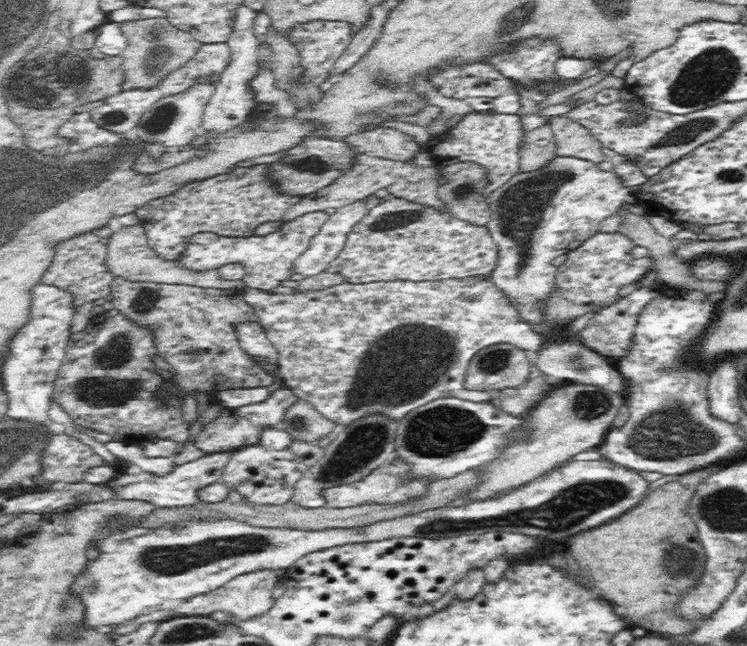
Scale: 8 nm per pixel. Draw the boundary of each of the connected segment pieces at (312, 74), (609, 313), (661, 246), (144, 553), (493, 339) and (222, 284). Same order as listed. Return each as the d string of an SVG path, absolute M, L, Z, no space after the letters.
M318 20L294 30L288 40L300 50L300 66L304 68L298 84L314 82L314 78L330 72L340 56L344 56L352 38L354 26L346 22Z
M656 284L650 286L650 288L640 288L636 292L632 292L630 296L626 298L618 298L618 302L610 304L608 308L600 310L594 314L594 318L586 324L586 328L578 334L578 338L588 346L588 348L594 348L596 352L600 352L602 356L624 356L628 352L628 344L630 344L630 338L634 334L634 326L638 324L638 318L640 318L640 312L644 312L644 308L648 306L648 302L652 302L658 294L656 294Z
M624 204L618 208L618 212L616 212L616 214L622 218L620 226L624 226L624 228L628 230L628 234L632 236L630 240L632 240L636 246L646 246L646 250L650 250L650 254L652 254L652 258L654 258L656 272L658 272L658 276L656 276L656 284L662 284L662 286L666 284L666 286L670 286L670 288L684 288L684 290L688 290L688 292L704 292L704 294L726 292L728 284L724 284L724 282L698 280L698 278L692 274L690 264L684 264L684 262L682 262L682 258L678 258L678 256L676 256L676 246L674 246L674 242L672 242L670 238L660 236L660 234L656 232L656 228L648 222L646 214L644 214L644 216L638 216L638 214L630 212Z
M596 460L596 462L564 462L562 468L554 468L540 480L534 480L530 484L524 484L520 488L514 488L514 492L500 496L500 498L488 498L478 502L462 502L448 508L436 508L428 512L420 512L416 516L396 518L388 522L376 522L364 528L332 528L332 530L316 530L316 532L304 532L304 530L290 530L290 528L258 528L248 522L230 520L230 518L188 518L188 520L176 520L166 522L158 528L150 528L146 536L136 536L130 540L122 540L118 544L108 544L106 548L100 548L98 552L92 552L86 560L86 566L82 572L76 574L74 582L68 586L70 596L86 606L86 624L90 628L82 630L94 630L100 626L114 626L124 624L128 620L134 620L140 616L146 608L162 608L166 602L172 600L192 600L196 596L204 596L208 592L214 592L218 588L224 588L228 582L236 580L238 576L246 576L248 572L272 568L278 572L286 572L292 564L296 564L302 556L308 556L310 552L328 550L336 546L346 544L364 544L364 542L380 542L390 538L456 538L464 534L488 534L490 530L500 532L512 532L520 536L532 536L532 538L548 538L548 540L564 540L564 536L574 536L586 528L600 526L612 518L618 518L620 514L628 512L628 508L636 508L644 496L648 496L648 480L644 476L636 476L636 472L630 472L626 468L618 468L610 462Z
M492 274L442 282L392 280L340 284L318 292L296 294L266 294L254 288L242 288L242 294L278 354L278 374L282 384L300 400L312 402L312 406L336 426L348 426L350 422L374 412L400 420L414 408L432 400L464 398L468 388L466 368L486 346L506 342L532 352L538 352L540 348L540 336L520 320L510 298L494 286Z
M142 224L130 226L118 230L118 234L112 234L108 244L108 272L114 278L124 278L128 282L154 282L154 284L184 284L184 286L198 286L198 288L214 288L214 290L228 290L234 284L226 282L218 270L208 272L192 272L184 268L180 262L166 262L156 256L152 246L148 246L148 238L144 234Z

